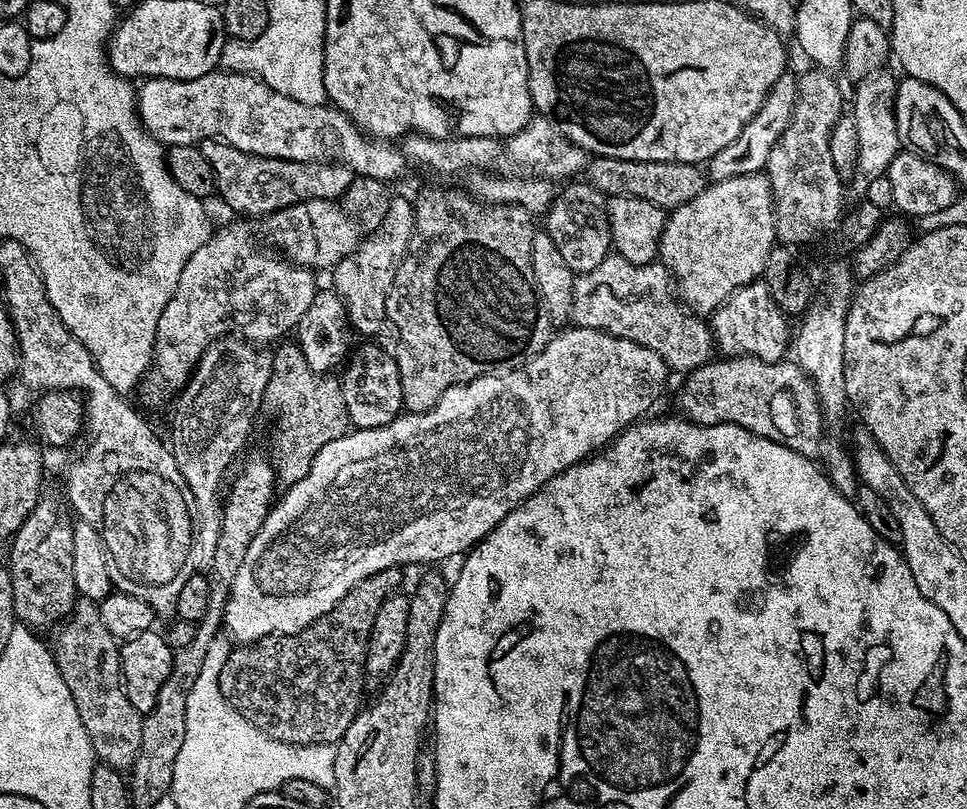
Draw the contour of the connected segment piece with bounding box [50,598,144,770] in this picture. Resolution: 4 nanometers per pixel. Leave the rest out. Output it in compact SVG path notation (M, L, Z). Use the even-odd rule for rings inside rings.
M77 599L72 611L55 625L52 634L50 651L56 662L56 671L62 682L70 686L74 706L78 706L78 718L82 718L82 726L86 726L97 761L112 768L131 769L138 758L144 716L134 710L130 698L126 698L120 644L116 636L106 630L99 603Z

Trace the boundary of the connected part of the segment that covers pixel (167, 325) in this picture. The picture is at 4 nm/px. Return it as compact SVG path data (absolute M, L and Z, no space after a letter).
M232 224L221 232L213 231L205 244L190 254L190 262L182 266L178 286L174 286L174 294L166 302L166 310L162 310L162 318L158 318L156 351L146 376L150 395L179 393L204 351L222 336L239 330L243 339L268 346L271 340L279 341L284 338L279 336L295 329L302 314L310 310L318 285L309 269L272 252L256 241L246 225Z

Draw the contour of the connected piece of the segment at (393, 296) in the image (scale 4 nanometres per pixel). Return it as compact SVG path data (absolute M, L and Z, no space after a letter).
M424 188L417 196L414 196L416 205L414 234L410 238L406 258L402 266L398 266L398 274L394 274L394 282L386 298L387 323L393 324L398 331L404 332L400 336L404 349L398 352L398 360L402 365L400 381L404 387L404 408L407 412L428 412L437 404L438 398L447 388L455 384L465 384L468 380L484 375L489 371L490 366L508 366L521 358L538 355L554 335L554 324L541 304L539 290L536 289L535 284L534 268L531 265L531 242L534 235L533 213L517 204L489 204L467 191L464 192L443 192L440 188Z

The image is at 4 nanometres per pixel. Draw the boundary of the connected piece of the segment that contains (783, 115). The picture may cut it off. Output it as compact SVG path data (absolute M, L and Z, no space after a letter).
M786 70L774 82L772 93L762 102L762 106L746 126L742 126L742 134L730 142L730 146L722 146L718 154L714 154L706 162L706 176L709 181L725 180L726 178L738 178L742 174L754 174L755 172L763 173L768 167L770 150L782 138L786 126L790 126L790 118L794 112L796 99L800 93L799 79L791 71Z

